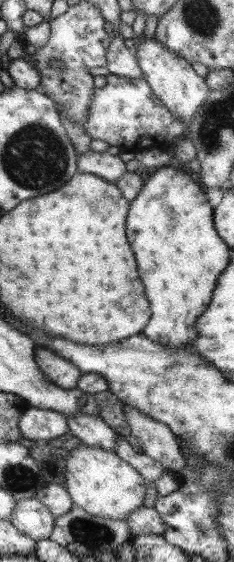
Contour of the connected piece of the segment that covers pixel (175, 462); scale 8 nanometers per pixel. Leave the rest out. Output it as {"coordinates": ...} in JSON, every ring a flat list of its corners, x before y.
{"coordinates":[[128,405,124,406,124,415,130,426,129,433,139,440,146,456,162,463,172,473,186,468,180,441,165,423]]}

